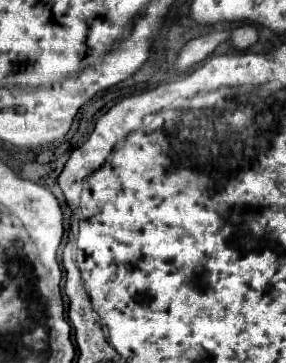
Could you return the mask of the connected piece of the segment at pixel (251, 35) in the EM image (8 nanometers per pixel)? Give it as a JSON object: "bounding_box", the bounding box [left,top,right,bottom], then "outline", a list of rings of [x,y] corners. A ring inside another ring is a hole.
{"bounding_box":[230,25,258,51],"outline":[[[242,25],[236,27],[230,35],[230,45],[236,51],[246,51],[250,45],[254,45],[258,39],[258,31],[252,25]]]}

